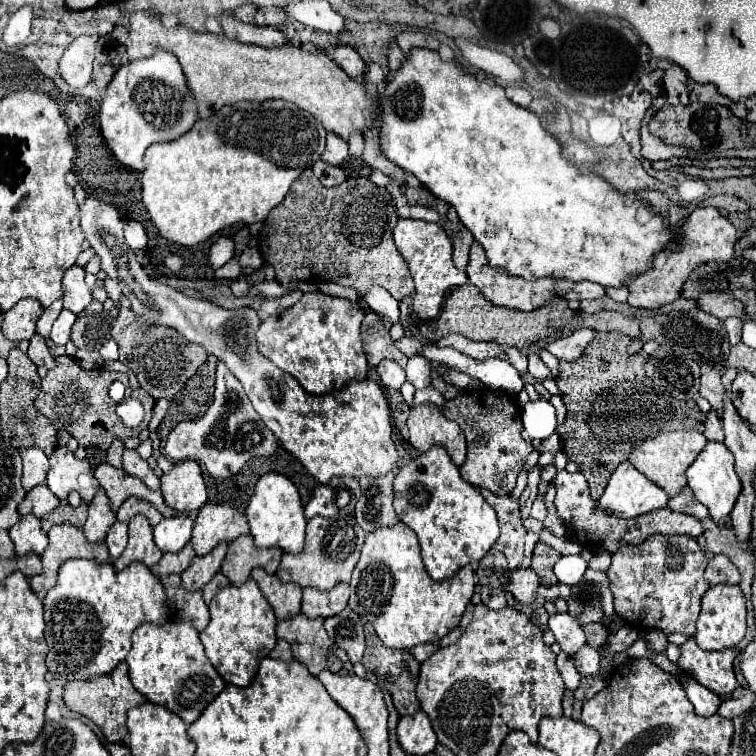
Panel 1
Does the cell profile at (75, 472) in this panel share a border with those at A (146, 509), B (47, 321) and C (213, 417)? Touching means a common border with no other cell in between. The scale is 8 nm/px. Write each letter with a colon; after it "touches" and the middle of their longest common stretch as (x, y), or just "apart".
A: apart
B: apart
C: apart

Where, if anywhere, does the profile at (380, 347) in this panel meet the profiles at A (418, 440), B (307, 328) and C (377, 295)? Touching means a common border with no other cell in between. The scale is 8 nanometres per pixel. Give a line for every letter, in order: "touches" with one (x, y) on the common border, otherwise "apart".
A: apart
B: touches (362, 339)
C: touches (374, 312)

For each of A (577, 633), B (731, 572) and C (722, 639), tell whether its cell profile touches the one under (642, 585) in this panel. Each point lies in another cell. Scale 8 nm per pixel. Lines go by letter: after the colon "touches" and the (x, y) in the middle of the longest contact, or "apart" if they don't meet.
A: apart
B: touches (704, 573)
C: touches (699, 611)

